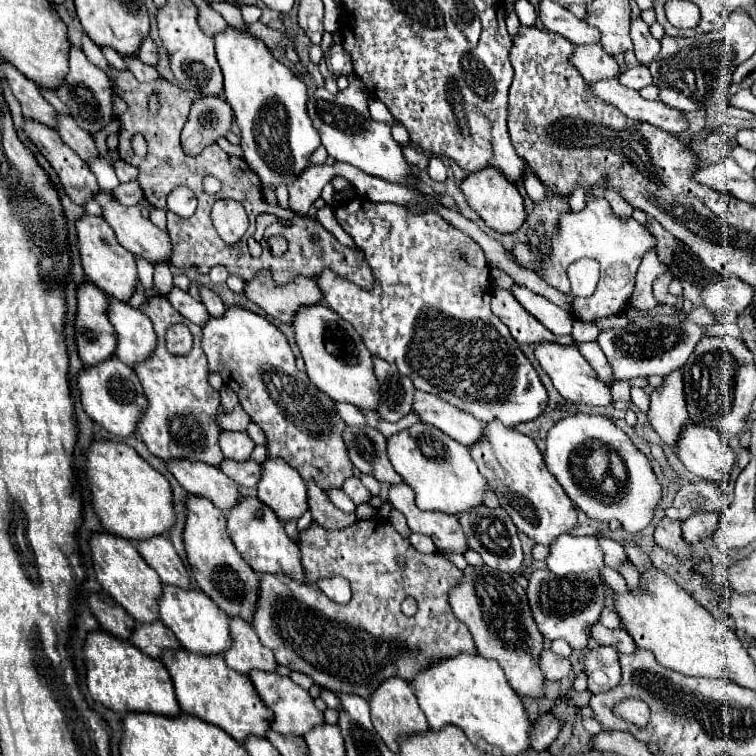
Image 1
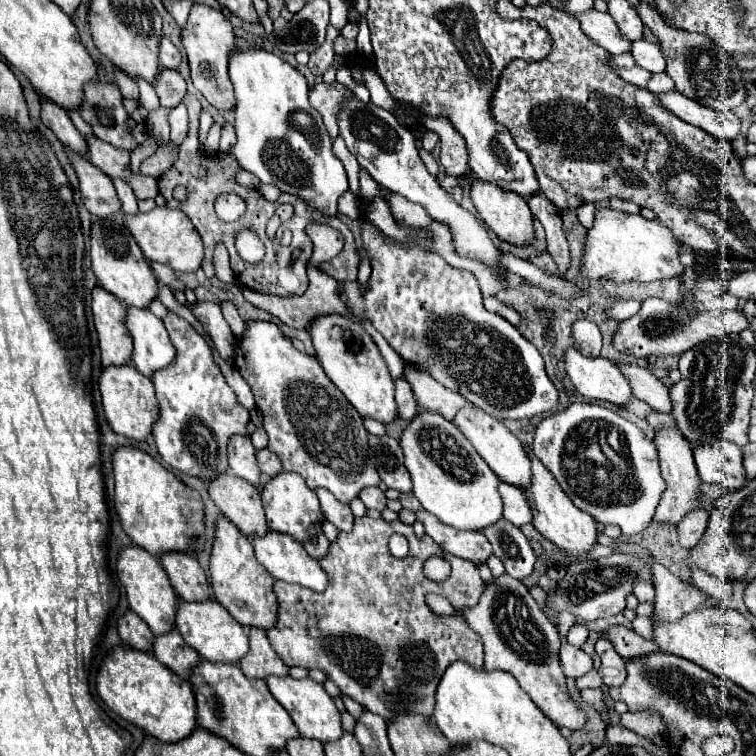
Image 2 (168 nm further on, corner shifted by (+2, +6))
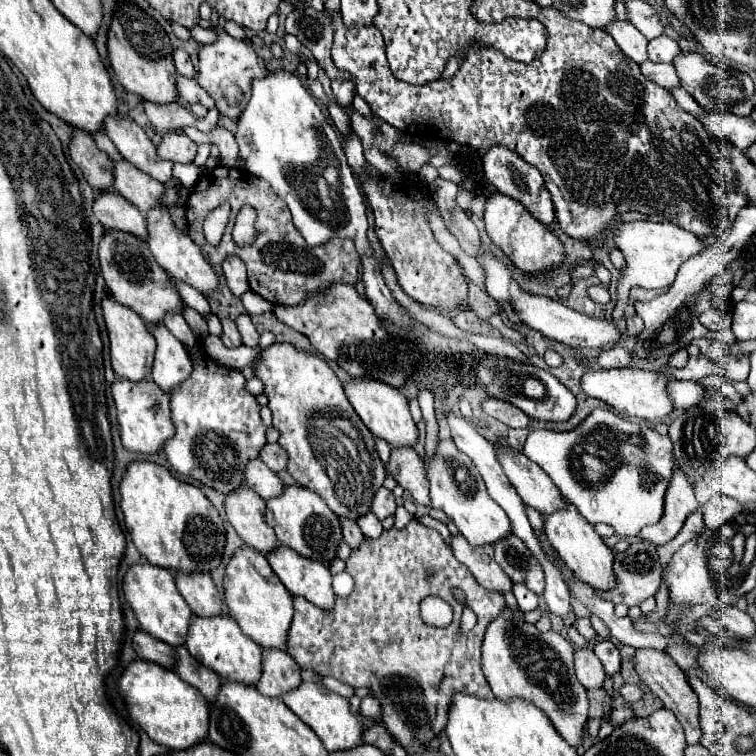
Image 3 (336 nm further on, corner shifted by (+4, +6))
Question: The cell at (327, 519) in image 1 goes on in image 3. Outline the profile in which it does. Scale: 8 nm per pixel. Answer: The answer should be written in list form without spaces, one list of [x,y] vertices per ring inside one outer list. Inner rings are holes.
[[[341,518],[341,528],[343,528],[343,540],[349,544],[351,550],[355,550],[357,546],[361,546],[361,542],[365,542],[365,536],[361,528],[357,526],[357,522]]]

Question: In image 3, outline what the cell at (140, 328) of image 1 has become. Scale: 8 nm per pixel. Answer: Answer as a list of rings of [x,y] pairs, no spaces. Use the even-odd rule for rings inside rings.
[[[163,324],[153,326],[151,332],[157,340],[151,378],[161,390],[171,392],[181,382],[185,382],[185,378],[189,378],[189,374],[193,372],[193,360],[185,346]]]

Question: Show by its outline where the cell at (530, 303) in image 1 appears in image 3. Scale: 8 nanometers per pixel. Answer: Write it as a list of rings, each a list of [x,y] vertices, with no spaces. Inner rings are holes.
[[[615,346],[613,350],[601,352],[601,356],[599,356],[599,364],[601,364],[603,368],[623,368],[623,366],[635,366],[633,362],[635,362],[635,360],[633,360],[631,352],[629,352],[629,350],[625,350],[625,348],[619,348],[619,346]]]

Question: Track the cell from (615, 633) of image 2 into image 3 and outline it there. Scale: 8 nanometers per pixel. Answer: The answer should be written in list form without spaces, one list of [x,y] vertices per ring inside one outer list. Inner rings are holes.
[[[639,648],[635,654],[635,670],[641,678],[641,682],[665,704],[667,710],[671,710],[679,724],[683,726],[683,732],[687,736],[687,744],[697,744],[701,738],[701,726],[699,726],[699,704],[697,694],[693,692],[687,676],[681,672],[681,668],[671,660],[671,656],[663,650],[655,648]]]

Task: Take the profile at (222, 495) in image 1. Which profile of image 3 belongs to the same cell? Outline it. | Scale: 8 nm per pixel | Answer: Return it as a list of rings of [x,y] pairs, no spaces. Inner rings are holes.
[[[241,486],[227,494],[225,512],[227,520],[249,548],[267,556],[279,546],[273,528],[265,522],[265,500],[251,488]]]

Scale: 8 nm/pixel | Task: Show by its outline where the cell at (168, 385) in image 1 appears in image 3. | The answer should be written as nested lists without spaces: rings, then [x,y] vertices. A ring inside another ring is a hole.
[[[205,354],[193,360],[199,358],[203,358],[203,366],[195,366],[193,374],[171,392],[171,416],[177,432],[165,442],[163,450],[181,476],[195,478],[221,494],[231,494],[243,484],[249,460],[259,458],[261,448],[267,444],[265,424],[259,416],[261,406],[245,390],[247,380],[241,370],[215,364]]]

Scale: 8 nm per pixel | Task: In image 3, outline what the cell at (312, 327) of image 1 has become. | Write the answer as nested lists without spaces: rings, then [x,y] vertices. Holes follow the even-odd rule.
[[[355,378],[353,384],[345,384],[345,392],[347,392],[347,398],[353,404],[357,416],[363,420],[363,424],[369,428],[369,432],[375,438],[385,440],[391,448],[395,448],[395,446],[409,446],[411,448],[417,444],[419,432],[417,432],[417,426],[409,414],[407,398],[399,390],[395,390],[387,384],[381,384],[377,380]]]

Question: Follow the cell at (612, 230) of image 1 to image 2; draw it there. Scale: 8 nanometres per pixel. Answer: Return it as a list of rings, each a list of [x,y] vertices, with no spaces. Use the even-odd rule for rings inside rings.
[[[597,208],[593,226],[585,230],[581,276],[585,280],[613,280],[613,282],[653,282],[677,276],[683,266],[679,262],[681,244],[671,236],[669,228],[659,220],[647,220],[641,214],[627,214],[613,208]]]

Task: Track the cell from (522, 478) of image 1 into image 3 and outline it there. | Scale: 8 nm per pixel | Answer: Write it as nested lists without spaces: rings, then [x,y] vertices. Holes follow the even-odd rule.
[[[567,502],[567,510],[557,510],[557,512],[545,516],[545,532],[547,532],[551,546],[555,548],[555,552],[563,560],[563,564],[567,568],[571,568],[571,572],[579,580],[583,580],[585,584],[589,584],[601,592],[611,590],[617,584],[617,578],[613,574],[613,550],[593,530],[593,524],[589,524],[577,512],[577,508],[571,506],[571,502]]]

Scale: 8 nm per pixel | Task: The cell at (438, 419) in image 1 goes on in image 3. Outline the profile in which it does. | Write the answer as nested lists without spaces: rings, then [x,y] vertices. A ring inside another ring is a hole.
[[[495,448],[495,454],[525,506],[531,506],[541,514],[567,506],[553,480],[535,462],[525,458],[525,454],[511,448]]]

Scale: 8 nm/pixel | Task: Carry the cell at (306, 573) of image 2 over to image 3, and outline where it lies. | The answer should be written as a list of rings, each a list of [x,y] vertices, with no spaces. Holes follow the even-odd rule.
[[[279,546],[267,556],[273,572],[293,596],[303,596],[325,612],[333,610],[335,592],[331,588],[331,572],[309,558],[299,556],[295,550]]]

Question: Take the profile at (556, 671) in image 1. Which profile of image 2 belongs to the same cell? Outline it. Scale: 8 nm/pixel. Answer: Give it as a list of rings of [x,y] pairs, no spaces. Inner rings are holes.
[[[563,644],[559,650],[559,658],[561,658],[561,666],[563,666],[563,674],[569,678],[579,678],[583,674],[587,674],[593,666],[593,660],[575,646]]]

